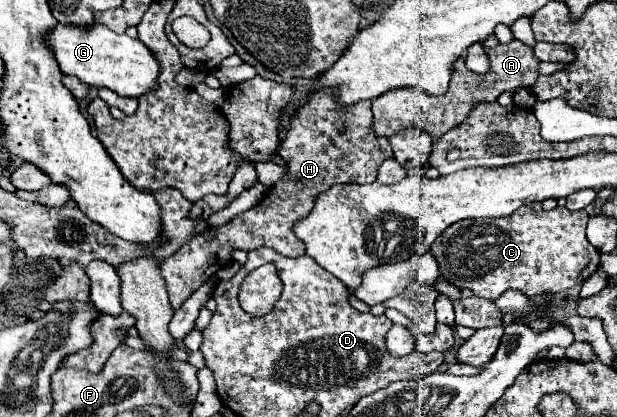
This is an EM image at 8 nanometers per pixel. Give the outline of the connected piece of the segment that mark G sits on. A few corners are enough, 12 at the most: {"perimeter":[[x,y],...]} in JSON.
{"perimeter":[[56,23],[44,41],[62,73],[140,97],[158,63],[106,25]]}

